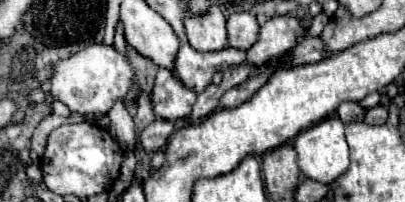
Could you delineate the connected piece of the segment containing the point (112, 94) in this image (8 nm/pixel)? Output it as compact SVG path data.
M87 44L73 56L53 66L49 94L71 112L107 114L117 100L125 100L135 82L135 72L127 54L119 54L113 44Z

